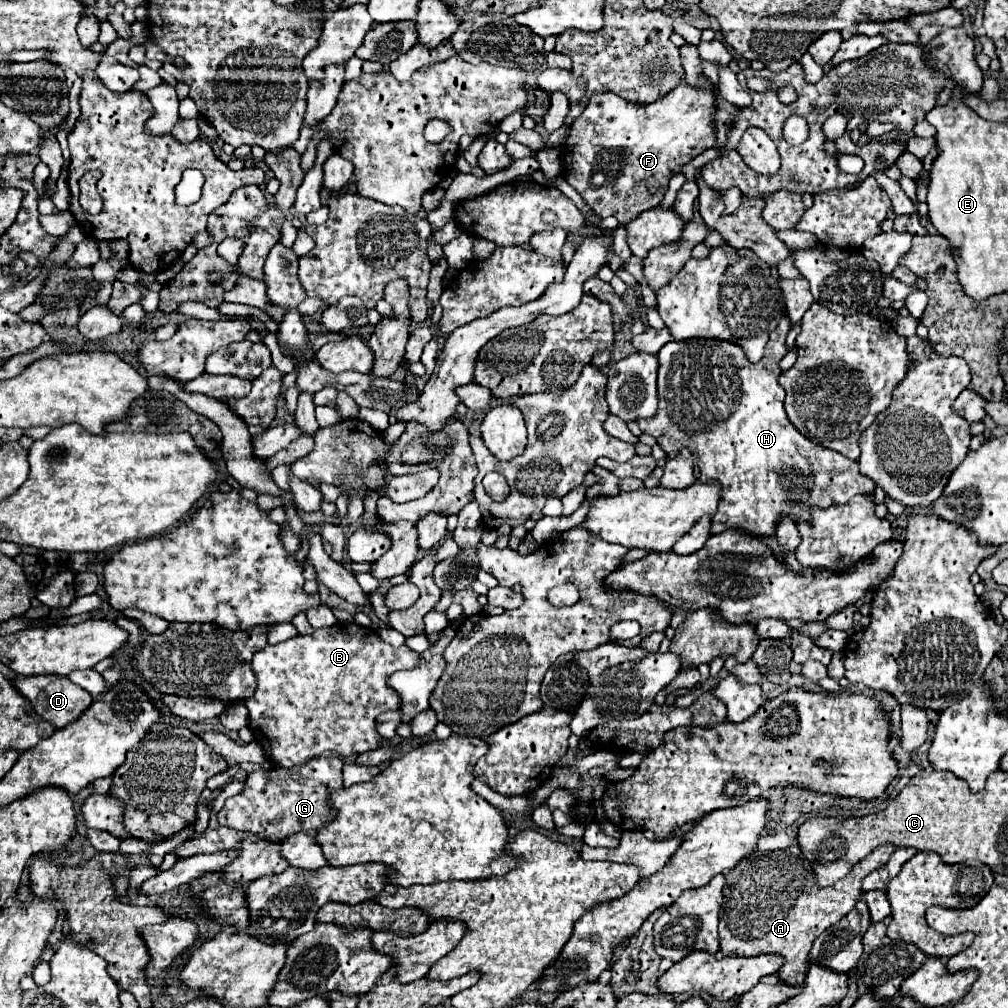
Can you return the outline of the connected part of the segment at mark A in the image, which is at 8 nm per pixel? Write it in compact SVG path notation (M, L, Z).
M799 846L773 852L753 852L727 874L719 922L721 952L737 956L781 954L785 964L781 966L779 978L789 984L803 984L809 970L807 956L813 940L829 926L837 924L857 904L863 896L863 878L881 868L893 852L895 846L877 846L877 850L857 862L845 878L827 888L817 886L813 866L809 866Z

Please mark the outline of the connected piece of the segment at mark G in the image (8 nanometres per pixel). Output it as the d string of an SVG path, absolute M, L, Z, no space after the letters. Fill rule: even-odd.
M321 755L289 770L259 768L247 776L241 794L225 800L217 820L221 826L253 832L279 842L301 830L319 830L321 826L329 824L333 816L337 816L329 806L329 796L331 790L343 787L342 766L342 761L335 755Z

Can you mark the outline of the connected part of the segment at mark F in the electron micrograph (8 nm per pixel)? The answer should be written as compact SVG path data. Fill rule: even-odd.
M705 74L701 76L699 86L689 86L685 80L681 80L677 88L651 104L625 102L613 92L593 94L583 114L571 124L569 138L563 146L565 180L601 218L615 216L621 224L627 224L637 218L637 214L659 206L667 192L669 180L679 174L689 160L715 146L715 114L717 84L713 84Z

